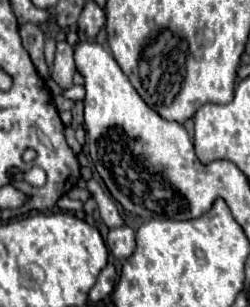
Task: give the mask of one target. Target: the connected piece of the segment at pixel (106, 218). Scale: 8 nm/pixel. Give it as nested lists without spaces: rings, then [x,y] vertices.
[[[99,185],[89,187],[89,191],[93,193],[93,197],[95,197],[95,201],[97,201],[97,207],[99,207],[99,213],[101,213],[103,223],[105,223],[107,227],[121,227],[121,225],[123,225],[123,219],[121,219],[119,211],[117,211],[113,199],[111,199],[109,195],[105,195]]]

